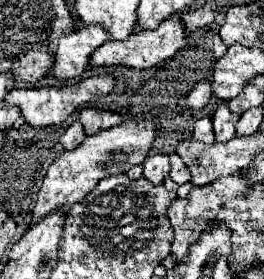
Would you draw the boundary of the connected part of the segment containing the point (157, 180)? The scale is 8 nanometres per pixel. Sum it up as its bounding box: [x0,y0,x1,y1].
[142,155,168,185]

